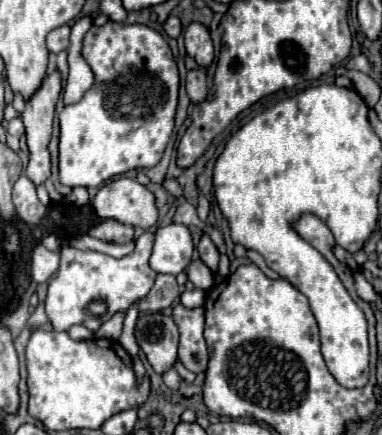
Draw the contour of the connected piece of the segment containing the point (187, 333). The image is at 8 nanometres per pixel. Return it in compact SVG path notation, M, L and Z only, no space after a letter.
M177 304L173 308L173 320L179 328L181 340L179 340L179 360L185 364L187 370L201 374L207 370L209 352L203 338L203 326L205 326L205 314L203 308L185 308Z

